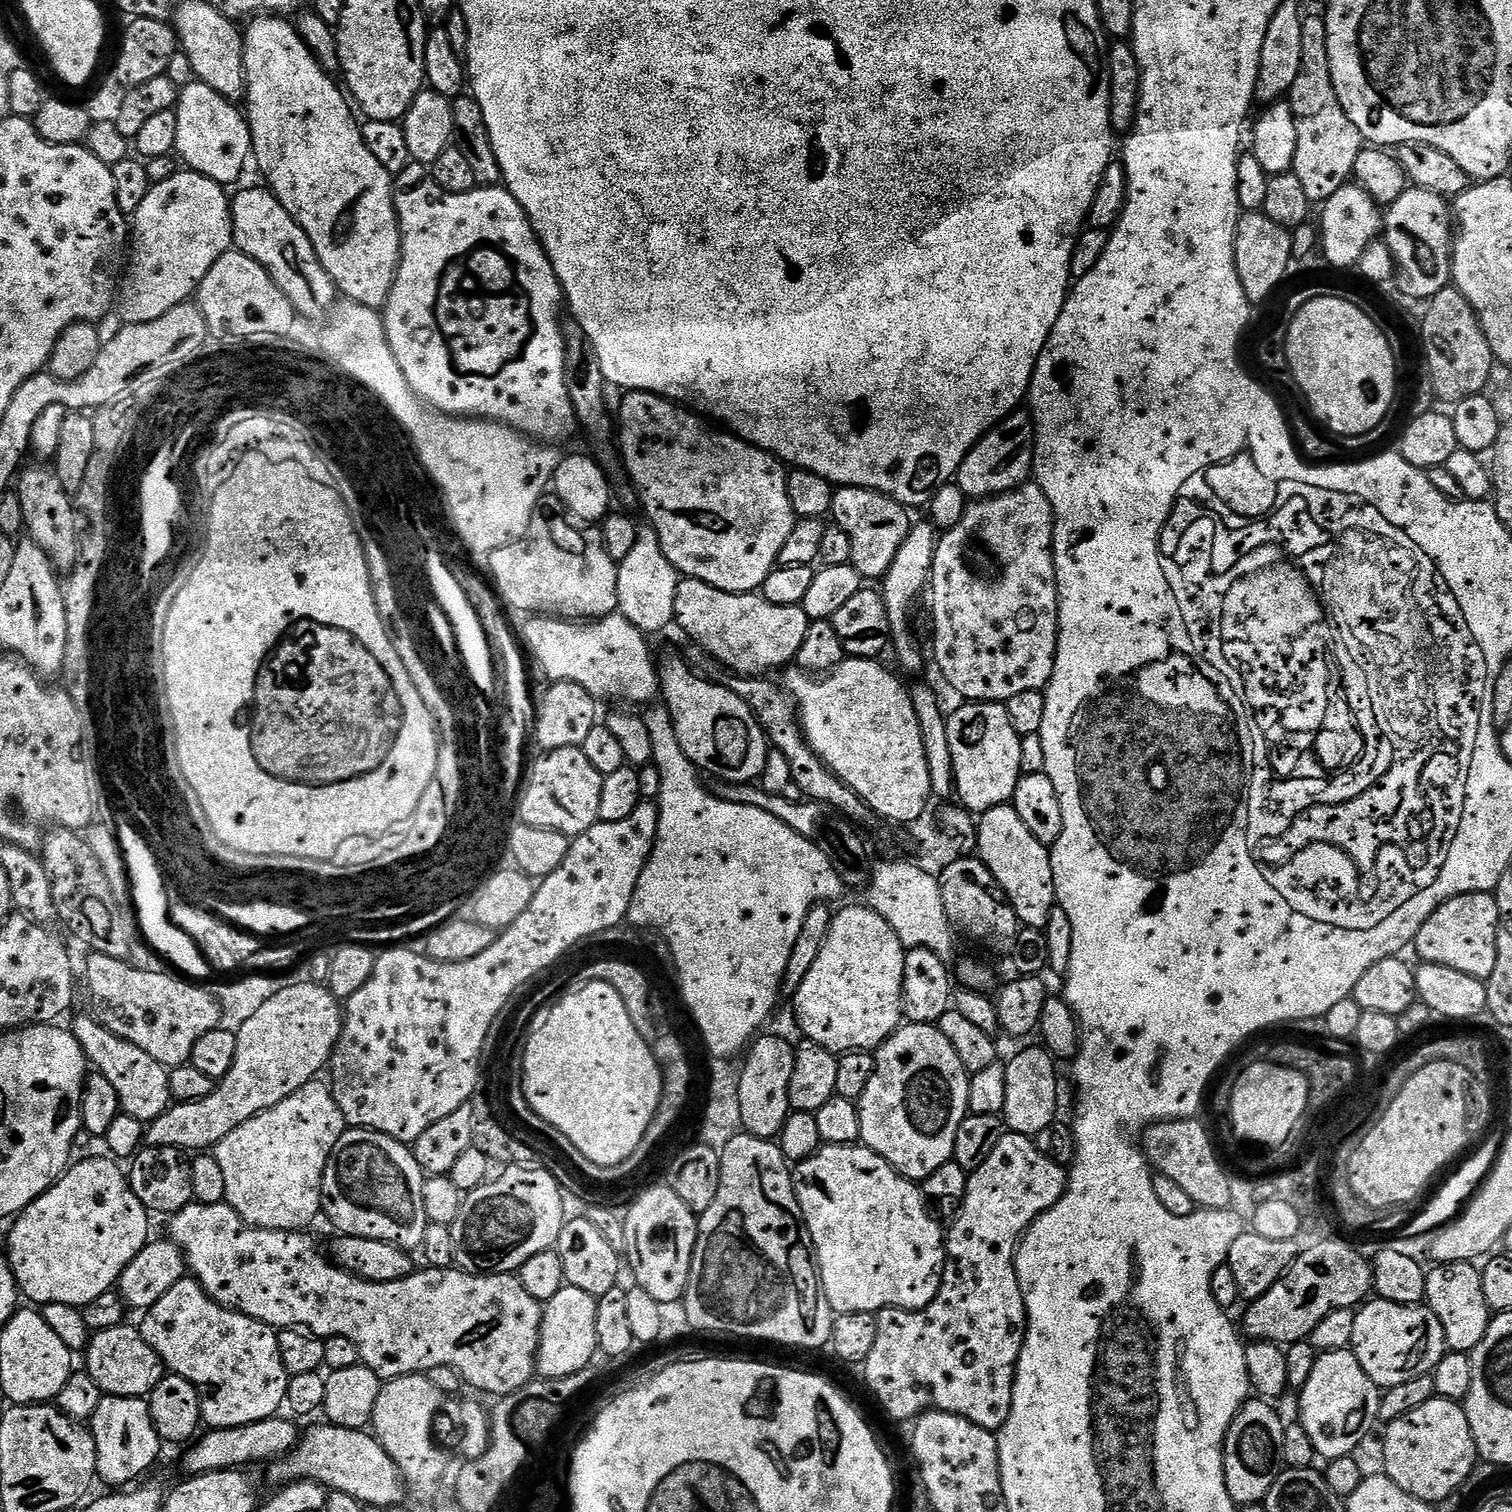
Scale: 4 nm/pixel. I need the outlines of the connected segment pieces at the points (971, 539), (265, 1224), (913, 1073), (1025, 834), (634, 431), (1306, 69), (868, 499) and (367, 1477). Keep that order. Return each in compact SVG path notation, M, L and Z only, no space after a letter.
M1029 482L1013 492L1003 492L1000 496L980 498L969 503L962 514L958 526L947 529L936 541L936 553L932 559L930 577L930 596L932 592L932 652L936 655L936 664L944 675L944 684L953 687L968 702L1006 702L1014 694L1026 694L1026 690L1039 692L1047 689L1054 674L1056 647L1058 646L1058 586L1052 557L1052 507L1044 491Z
M315 1080L296 1090L290 1098L283 1099L270 1110L248 1119L236 1127L213 1149L213 1156L222 1169L226 1190L225 1203L239 1214L248 1227L301 1231L321 1213L321 1183L329 1156L338 1144L348 1125L345 1116L332 1098L331 1087L322 1080Z
M905 1023L893 1032L889 1040L884 1041L879 1048L875 1049L874 1055L876 1057L874 1074L870 1078L870 1082L866 1082L866 1090L860 1095L858 1101L858 1107L860 1109L860 1140L862 1141L863 1147L880 1155L887 1164L892 1166L895 1172L905 1176L907 1180L923 1182L930 1174L934 1174L934 1170L938 1170L938 1166L947 1164L952 1160L952 1155L954 1154L954 1138L958 1138L958 1126L962 1126L965 1116L969 1115L970 1074L962 1066L958 1054L954 1054L954 1046L950 1046L950 1042L946 1039L946 1034L942 1034L940 1027L935 1024Z
M1011 803L983 813L974 832L974 841L980 847L978 859L989 868L996 879L996 887L1004 900L1016 911L1019 923L1025 928L1044 929L1046 918L1052 908L1057 907L1052 853L1049 845L1038 842Z
M630 392L623 393L624 401L620 404L620 418L618 414L618 438L620 434L620 448L624 451L624 464L628 467L628 476L632 479L631 487L639 496L642 511L648 515L647 523L656 532L660 540L661 548L666 558L673 564L679 575L684 578L701 580L710 586L714 586L723 592L751 592L763 589L766 578L777 567L782 545L785 544L790 530L794 530L797 515L790 506L790 494L788 493L788 472L785 465L769 452L764 452L737 436L729 434L724 430L708 433L709 425L697 413L679 405L674 400L668 400L665 396L656 396L652 392Z
M1323 15L1304 16L1304 25L1302 26L1302 66L1298 66L1298 78L1294 78L1294 86L1289 90L1286 102L1292 108L1294 114L1294 126L1298 126L1298 147L1294 154L1294 166L1292 172L1298 178L1298 182L1302 182L1302 186L1306 189L1306 198L1310 198L1313 205L1323 205L1324 201L1334 198L1334 194L1338 194L1338 190L1342 190L1345 184L1353 179L1352 171L1354 170L1354 162L1358 162L1358 154L1366 147L1366 141L1362 133L1358 130L1358 126L1354 126L1354 122L1350 122L1350 118L1346 118L1346 110L1342 110L1342 102L1338 102L1338 94L1334 94L1334 82L1330 78L1330 66L1328 65L1328 51L1326 50L1326 26L1324 25Z
M837 487L832 494L830 516L836 519L833 520L835 527L841 528L846 538L850 538L851 563L868 582L883 581L914 523L913 517L908 517L911 516L909 509L903 504L886 494L865 488Z
M321 1422L301 1435L300 1443L283 1460L271 1465L272 1476L280 1482L317 1480L333 1492L350 1494L365 1506L378 1506L388 1510L406 1500L404 1480L390 1454L375 1436L358 1428L343 1428L337 1424Z

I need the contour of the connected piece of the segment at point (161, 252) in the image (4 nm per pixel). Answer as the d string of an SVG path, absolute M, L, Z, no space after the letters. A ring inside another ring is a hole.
M177 170L164 182L152 185L150 194L146 194L142 206L138 206L136 211L134 243L118 285L118 312L120 308L124 324L154 322L154 318L162 318L162 314L174 310L174 306L191 301L199 289L200 279L207 274L210 266L230 251L233 247L232 205L229 193L224 192L227 192L225 185L191 170Z

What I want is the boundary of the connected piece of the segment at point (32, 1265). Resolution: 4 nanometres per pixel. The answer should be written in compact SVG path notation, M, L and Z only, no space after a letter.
M100 1156L93 1160L77 1159L55 1184L11 1221L6 1255L25 1301L33 1300L28 1302L36 1306L65 1304L83 1309L85 1304L94 1302L94 1298L102 1298L102 1294L113 1291L128 1263L149 1243L150 1213L132 1193L125 1169L123 1172L120 1169L123 1167L115 1159L107 1159Z

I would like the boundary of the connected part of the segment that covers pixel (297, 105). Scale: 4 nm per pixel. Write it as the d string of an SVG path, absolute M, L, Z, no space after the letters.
M261 14L255 17L249 23L252 25L249 28L245 27L242 32L244 37L246 105L248 104L248 108L246 107L246 119L248 121L248 129L252 135L254 164L260 167L260 172L264 175L265 180L263 180L263 183L268 191L276 195L278 202L282 202L282 206L286 206L286 210L294 218L294 222L298 222L298 226L302 226L302 230L306 230L306 238L310 238L310 242L314 246L314 250L326 270L326 274L330 274L330 278L336 284L337 289L347 299L358 302L362 306L377 310L383 309L388 300L390 290L396 281L396 271L400 265L400 223L396 217L396 207L392 197L392 189L394 187L393 173L388 172L386 166L381 166L378 158L374 158L374 154L370 154L370 149L368 149L364 141L361 125L358 120L356 124L355 118L352 117L354 108L346 95L345 89L339 83L336 85L332 81L335 79L314 58L314 54L306 46L306 42L302 42L302 38L296 32L295 23L288 21L287 24L284 20L287 19L281 18L276 14Z

